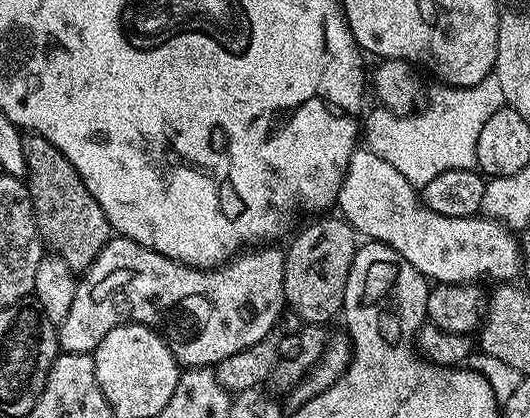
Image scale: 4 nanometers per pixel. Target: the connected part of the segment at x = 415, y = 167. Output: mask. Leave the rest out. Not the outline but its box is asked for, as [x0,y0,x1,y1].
[365,73,504,189]

